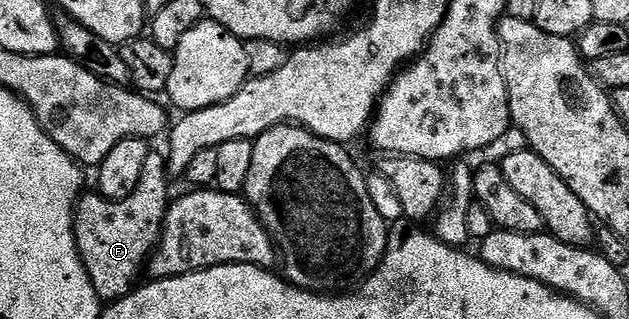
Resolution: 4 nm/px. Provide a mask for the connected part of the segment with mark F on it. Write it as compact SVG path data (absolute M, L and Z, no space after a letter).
M150 150L147 166L143 166L143 178L139 178L139 186L135 186L135 194L131 194L131 198L97 204L78 203L73 214L77 253L101 301L122 300L138 287L141 272L143 276L161 240L161 227L171 203L169 179L171 173L166 157L162 153L160 156L157 150Z

